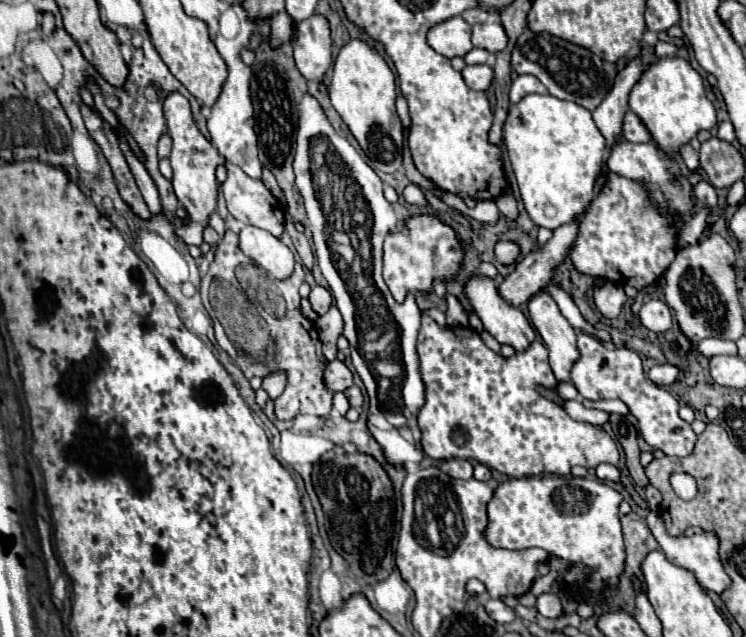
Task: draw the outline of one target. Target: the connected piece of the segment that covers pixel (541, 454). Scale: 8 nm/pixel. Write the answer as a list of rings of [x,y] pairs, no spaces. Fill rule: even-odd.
[[[422,314],[416,350],[426,390],[426,402],[418,412],[426,456],[434,460],[475,460],[510,478],[534,474],[568,476],[572,466],[596,468],[602,462],[618,464],[618,446],[602,426],[572,420],[562,406],[536,392],[537,385],[554,390],[558,384],[548,364],[548,350],[542,342],[532,342],[526,352],[516,352],[512,358],[504,358],[494,354],[472,328],[440,328],[430,316]]]

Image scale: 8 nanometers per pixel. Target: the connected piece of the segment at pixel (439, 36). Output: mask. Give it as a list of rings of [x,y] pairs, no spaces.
[[[452,16],[428,30],[428,44],[446,58],[464,56],[470,48],[470,24],[462,16]]]

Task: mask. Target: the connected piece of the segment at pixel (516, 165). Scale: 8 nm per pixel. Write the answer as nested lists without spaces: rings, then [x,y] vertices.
[[[528,94],[522,98],[522,102],[510,106],[508,118],[504,122],[504,146],[520,188],[524,208],[536,226],[556,230],[578,220],[588,210],[596,196],[596,182],[602,174],[602,162],[606,156],[606,140],[594,124],[590,110],[550,94]]]

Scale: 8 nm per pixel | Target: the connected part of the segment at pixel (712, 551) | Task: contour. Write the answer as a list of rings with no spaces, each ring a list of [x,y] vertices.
[[[650,512],[646,520],[648,520],[648,526],[650,526],[654,538],[658,540],[662,552],[666,554],[666,558],[668,558],[672,564],[676,564],[676,566],[690,570],[690,572],[696,576],[698,584],[700,584],[704,590],[712,590],[712,592],[716,592],[716,594],[722,594],[722,592],[730,586],[730,578],[728,578],[728,574],[722,570],[722,564],[720,564],[720,558],[718,558],[718,538],[714,538],[714,534],[702,532],[702,534],[694,534],[694,536],[690,536],[690,538],[686,538],[686,536],[672,538],[672,536],[666,534],[664,522],[662,522],[662,518],[660,518],[656,512]]]

